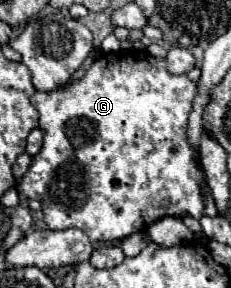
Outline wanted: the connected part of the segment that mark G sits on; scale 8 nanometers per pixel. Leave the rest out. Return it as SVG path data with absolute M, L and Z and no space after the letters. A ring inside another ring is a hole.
M122 49L118 53L106 53L102 57L98 57L92 67L86 71L86 75L70 85L70 87L60 87L52 93L34 93L30 97L30 103L38 109L40 113L40 129L44 133L44 145L38 151L38 155L34 155L30 169L24 173L22 183L20 183L20 191L26 197L34 197L42 203L42 213L44 213L44 223L52 229L52 231L64 231L70 227L82 229L90 241L118 241L118 239L126 239L132 233L138 231L146 231L152 223L164 219L164 217L194 217L194 219L202 219L204 215L204 195L202 195L202 183L206 181L202 167L196 163L198 159L198 149L190 145L188 141L188 119L192 113L192 103L194 97L198 95L198 85L194 81L190 81L186 75L172 75L166 69L166 61L164 59L156 59L152 57L148 51L140 51L140 49Z

